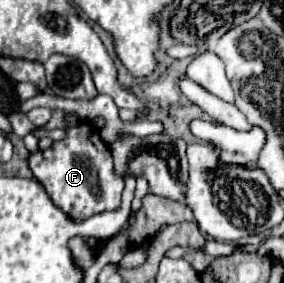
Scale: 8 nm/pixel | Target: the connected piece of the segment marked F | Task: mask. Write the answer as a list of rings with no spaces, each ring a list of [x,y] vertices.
[[[79,120],[77,124],[63,130],[63,140],[53,142],[47,150],[31,152],[29,156],[29,168],[33,170],[35,178],[45,186],[55,206],[61,208],[75,222],[81,222],[103,210],[119,208],[123,178],[115,172],[109,146],[103,144],[101,136],[89,122]]]

